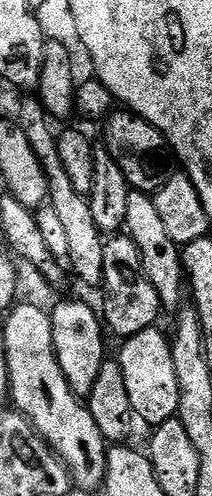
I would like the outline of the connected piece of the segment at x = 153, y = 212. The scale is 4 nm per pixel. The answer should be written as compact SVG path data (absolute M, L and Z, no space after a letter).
M129 191L126 198L126 218L123 231L138 246L138 254L142 258L142 266L146 270L146 278L150 278L150 286L158 290L160 303L165 309L181 307L180 299L185 299L186 277L184 263L180 257L181 245L174 242L166 234L164 223L161 222L158 210L154 207L151 195L147 192Z

